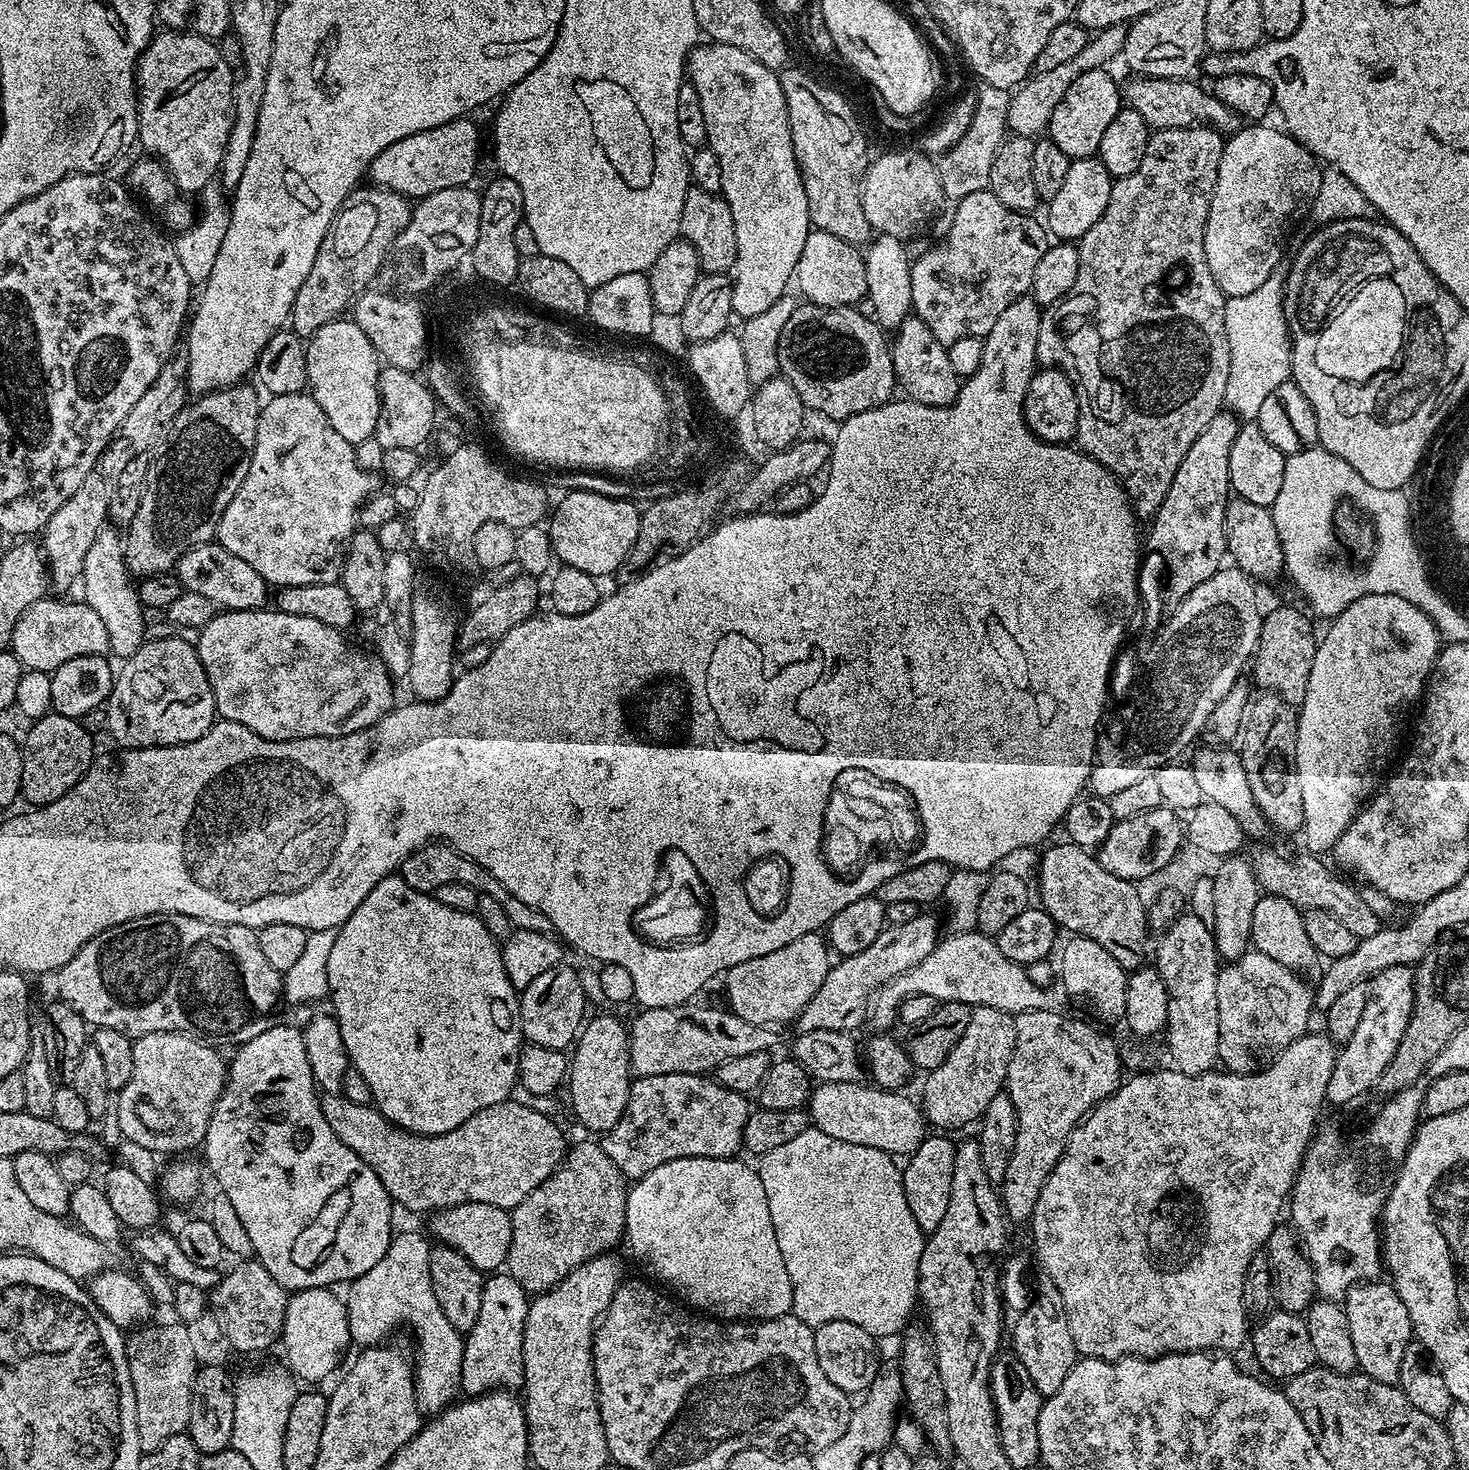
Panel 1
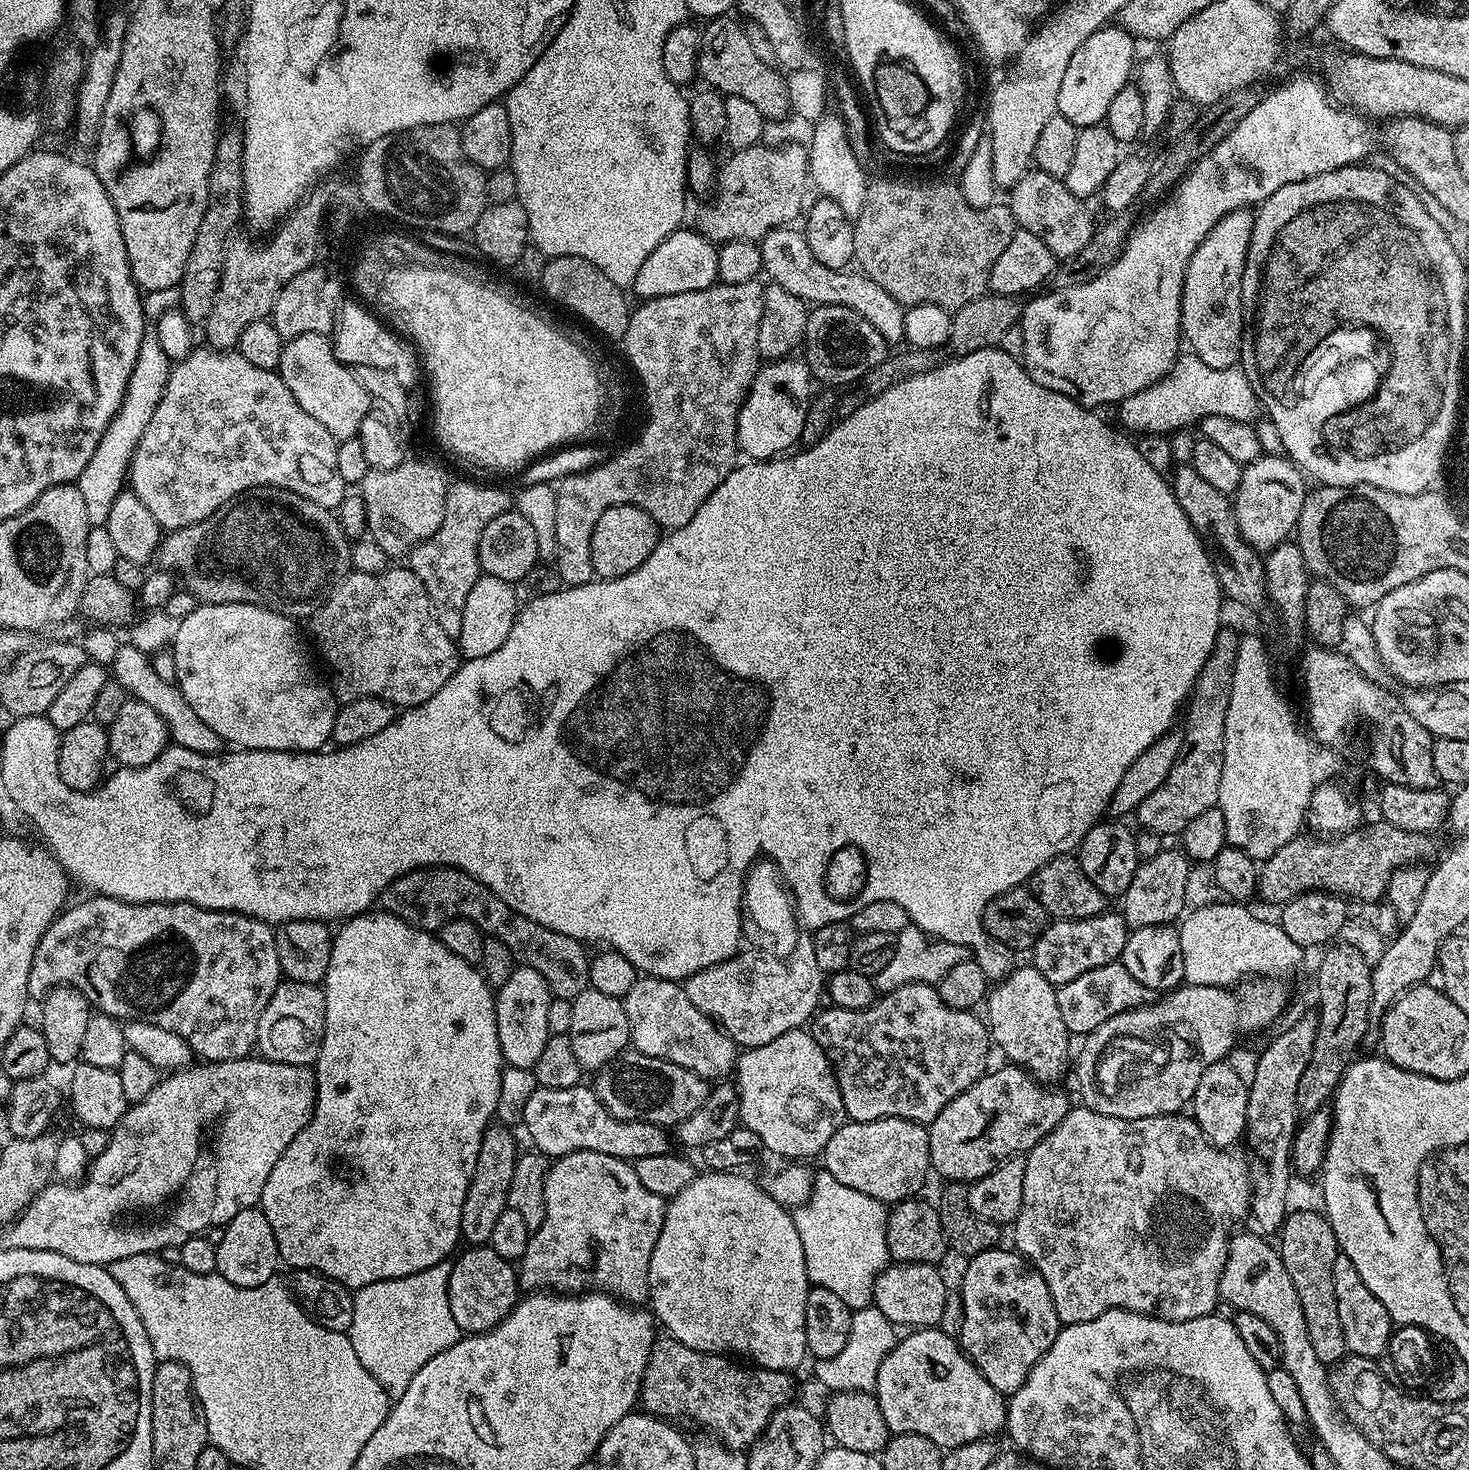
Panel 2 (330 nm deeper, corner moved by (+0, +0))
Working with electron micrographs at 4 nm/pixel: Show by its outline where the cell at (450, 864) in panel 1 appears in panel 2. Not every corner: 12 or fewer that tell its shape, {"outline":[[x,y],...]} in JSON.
{"outline":[[416,868],[383,911],[435,933],[469,920],[572,1001],[585,945],[506,906],[460,868]]}

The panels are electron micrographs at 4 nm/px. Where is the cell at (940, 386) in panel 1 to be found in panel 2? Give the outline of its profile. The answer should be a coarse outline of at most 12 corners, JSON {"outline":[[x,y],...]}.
{"outline":[[799,227],[758,243],[762,272],[809,306],[854,310],[896,346],[905,309],[859,271],[822,266]]}

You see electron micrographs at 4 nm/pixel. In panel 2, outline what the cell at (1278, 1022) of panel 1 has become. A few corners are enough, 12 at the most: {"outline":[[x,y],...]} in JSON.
{"outline":[[1185,983],[1074,1056],[1083,1107],[1187,1109],[1206,1066],[1270,1027],[1287,983]]}

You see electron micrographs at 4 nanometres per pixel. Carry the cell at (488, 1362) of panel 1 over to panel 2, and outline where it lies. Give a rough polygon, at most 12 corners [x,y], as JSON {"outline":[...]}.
{"outline":[[490,1246],[451,1261],[461,1333],[489,1332],[518,1303],[513,1261]]}

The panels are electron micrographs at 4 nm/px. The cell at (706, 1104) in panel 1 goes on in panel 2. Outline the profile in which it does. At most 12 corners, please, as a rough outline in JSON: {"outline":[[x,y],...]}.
{"outline":[[536,1087],[522,1128],[549,1158],[672,1152],[667,1127],[614,1118],[595,1087]]}

